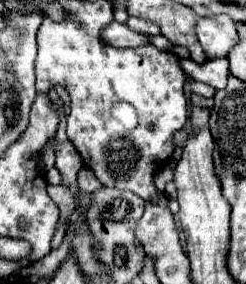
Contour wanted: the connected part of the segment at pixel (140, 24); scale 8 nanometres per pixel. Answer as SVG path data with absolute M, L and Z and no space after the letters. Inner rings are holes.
M129 17L127 25L133 29L133 31L139 31L139 33L149 33L149 35L161 35L161 29L157 27L157 23L153 21L147 21L147 19L137 19L137 17Z

